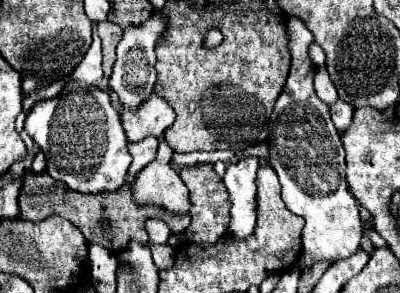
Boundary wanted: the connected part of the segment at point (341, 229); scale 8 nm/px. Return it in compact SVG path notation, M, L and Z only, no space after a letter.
M288 17L288 47L292 65L284 91L280 93L274 113L270 117L268 137L268 163L280 177L282 201L286 207L302 215L306 225L302 231L300 267L310 267L316 259L338 261L350 257L362 239L362 221L358 213L358 201L348 191L344 147L340 135L330 119L328 105L324 105L312 85L314 65L308 57L308 45L314 41L306 23Z

